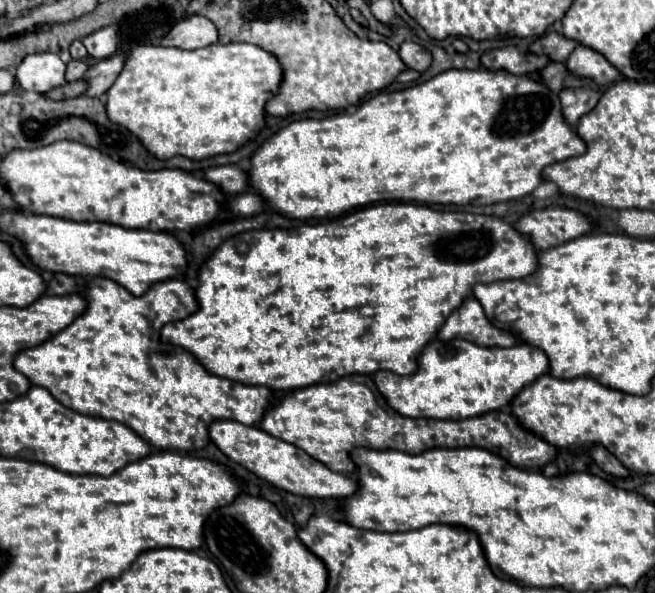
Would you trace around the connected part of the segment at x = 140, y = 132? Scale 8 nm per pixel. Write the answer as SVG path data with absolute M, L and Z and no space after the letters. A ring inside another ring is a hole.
M214 43L214 45L208 45L204 49L194 49L194 51L184 51L184 49L176 49L176 47L160 47L160 45L138 45L134 47L130 53L128 53L128 61L120 73L120 77L116 79L116 83L108 89L108 99L106 99L106 109L108 109L108 117L126 127L128 131L132 131L136 137L140 137L142 145L152 153L156 155L158 159L170 159L174 155L184 155L188 159L194 159L194 161L202 161L202 159L208 159L208 157L214 157L214 155L224 155L224 153L234 153L236 149L240 149L244 143L256 139L256 135L266 127L266 103L278 93L280 89L280 83L282 83L282 65L280 61L276 59L276 55L272 55L270 51L258 47L258 45L252 45L252 43L228 43L228 45L222 45L222 43Z

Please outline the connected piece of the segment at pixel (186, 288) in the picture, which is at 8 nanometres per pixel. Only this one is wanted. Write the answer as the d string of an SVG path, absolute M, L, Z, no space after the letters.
M96 277L90 281L88 289L84 291L86 299L88 299L88 309L84 311L84 315L80 315L72 325L68 325L64 331L60 331L58 335L54 335L52 339L44 341L42 345L38 347L32 347L32 349L24 349L16 355L16 369L20 373L24 373L32 385L40 385L44 389L48 389L52 393L52 397L56 401L60 401L62 405L82 413L82 415L90 415L90 417L100 417L100 419L108 419L108 421L118 421L126 427L130 427L138 437L142 437L148 445L156 447L156 449L174 449L174 451L186 451L186 453L192 453L194 449L204 449L208 443L210 443L210 425L214 421L220 421L220 419L234 419L234 421L240 421L244 425L260 425L264 413L268 411L268 407L274 403L274 395L268 387L260 387L260 385L244 385L240 381L232 381L232 379L226 379L226 377L218 377L210 371L206 371L206 367L192 355L188 353L186 349L178 347L178 345L172 345L172 343L164 343L160 339L160 329L174 321L174 317L188 317L192 313L198 311L198 301L196 301L196 293L194 289L186 283L186 281L180 281L180 279L168 279L168 281L162 281L162 283L156 283L150 287L148 293L144 293L142 297L134 297L132 293L128 293L122 285L118 285L116 281L112 279L104 279L104 277Z

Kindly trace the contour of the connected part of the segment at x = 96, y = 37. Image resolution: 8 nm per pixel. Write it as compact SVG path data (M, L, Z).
M102 27L98 31L94 31L92 35L82 39L84 47L88 49L88 55L92 55L94 59L104 59L104 57L112 57L116 53L116 31L114 27Z

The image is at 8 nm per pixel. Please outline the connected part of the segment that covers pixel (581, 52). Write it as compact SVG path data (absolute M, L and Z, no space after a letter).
M578 45L572 55L566 61L568 71L572 71L578 77L590 77L600 85L606 85L618 77L618 69L598 51Z

